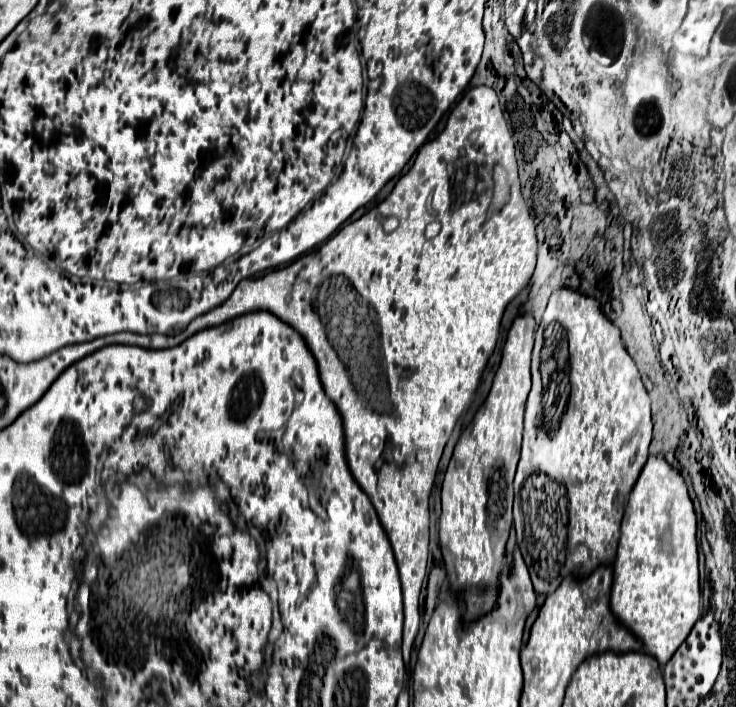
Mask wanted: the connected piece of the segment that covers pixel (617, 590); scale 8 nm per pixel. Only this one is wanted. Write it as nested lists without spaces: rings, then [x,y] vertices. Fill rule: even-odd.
[[[649,456],[637,484],[633,486],[631,490],[631,496],[629,496],[629,502],[627,502],[627,508],[625,508],[625,514],[623,514],[623,522],[621,522],[621,538],[619,538],[619,548],[617,548],[617,556],[615,556],[615,562],[613,562],[613,586],[611,586],[611,612],[613,616],[617,616],[617,620],[629,630],[635,634],[635,638],[639,638],[643,642],[643,650],[647,654],[651,654],[653,658],[657,658],[659,666],[665,666],[665,662],[669,662],[669,658],[675,654],[675,650],[685,642],[685,638],[689,636],[693,624],[697,622],[699,614],[701,614],[701,588],[699,588],[699,546],[697,546],[697,520],[695,520],[695,510],[693,510],[693,502],[689,498],[689,492],[687,492],[687,486],[683,482],[683,478],[679,476],[679,472],[669,466],[665,462],[663,456]],[[665,530],[671,530],[671,542],[673,542],[673,552],[671,554],[665,554],[661,550],[661,534]]]

